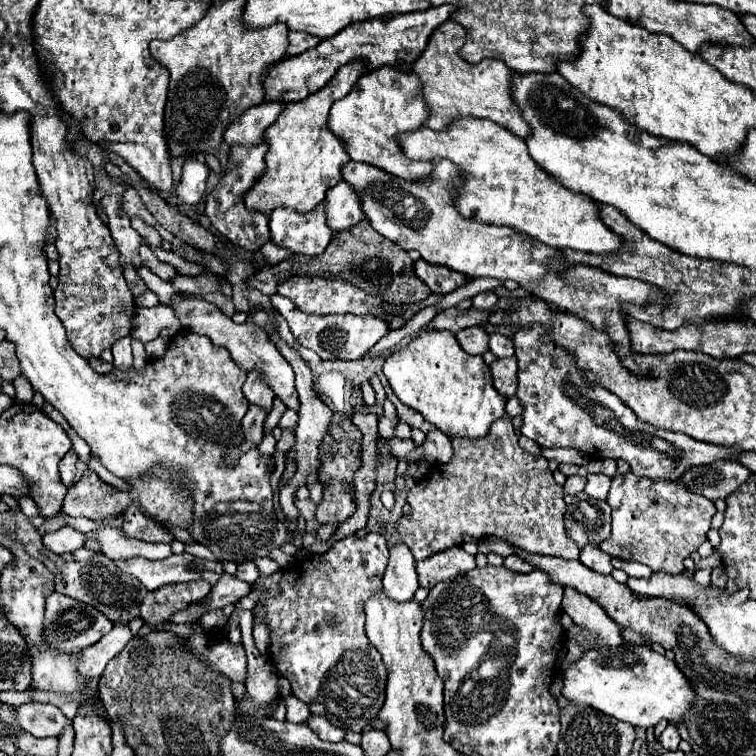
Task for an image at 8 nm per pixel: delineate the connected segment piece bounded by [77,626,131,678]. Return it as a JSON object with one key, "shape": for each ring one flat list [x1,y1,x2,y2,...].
{"shape":[[115,626,109,634,105,634,97,644,83,648,77,656,77,672,81,678,101,676,107,662,117,656,125,644,131,640,131,630,127,626]]}

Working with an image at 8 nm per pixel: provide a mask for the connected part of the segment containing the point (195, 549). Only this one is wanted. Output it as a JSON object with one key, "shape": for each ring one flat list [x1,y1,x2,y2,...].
{"shape":[[189,542,189,544,185,544,185,550,187,550,189,554,193,554,193,556,201,556,201,558,217,560,215,556,211,556,211,552,209,552,205,546,201,546,201,544,197,544,197,542]]}

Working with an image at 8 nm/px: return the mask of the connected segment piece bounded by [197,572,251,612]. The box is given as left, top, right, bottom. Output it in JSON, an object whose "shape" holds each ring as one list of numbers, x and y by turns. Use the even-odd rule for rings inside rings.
{"shape":[[223,572,221,580,211,588,211,592,207,594,205,600,201,600,197,606,203,608,203,612,211,612,211,610,221,610,227,604,235,604,237,600,241,600,243,596,247,596,251,592,251,586,227,572]]}

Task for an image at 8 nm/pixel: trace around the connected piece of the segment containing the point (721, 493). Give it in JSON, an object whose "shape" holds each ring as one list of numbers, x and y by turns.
{"shape":[[719,460,719,464,705,464,699,468,691,468,681,478,689,490,703,494,709,500,727,498,733,494,743,482,747,482,751,470,739,462]]}

